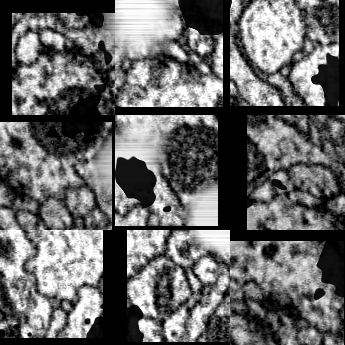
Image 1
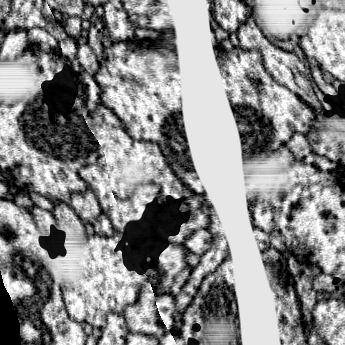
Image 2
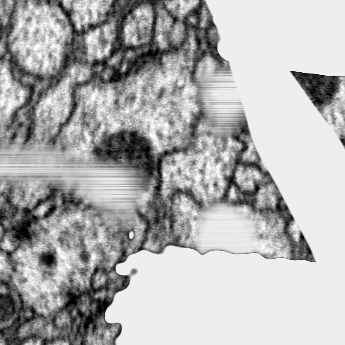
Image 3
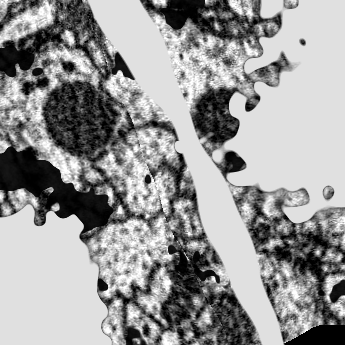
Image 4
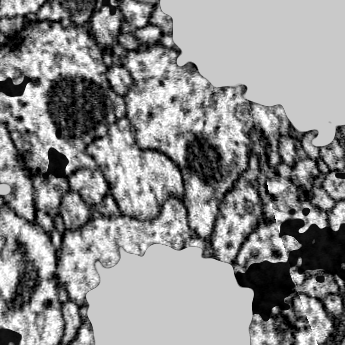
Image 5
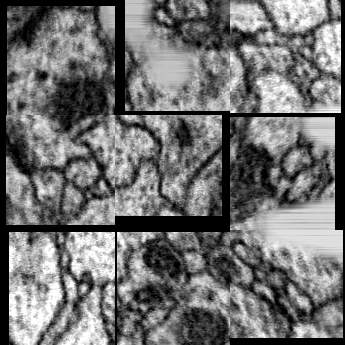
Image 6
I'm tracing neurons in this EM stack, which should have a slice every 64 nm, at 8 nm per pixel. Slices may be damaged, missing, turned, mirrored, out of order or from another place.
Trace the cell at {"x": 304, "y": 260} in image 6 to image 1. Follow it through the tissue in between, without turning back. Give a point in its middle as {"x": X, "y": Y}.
{"x": 298, "y": 267}

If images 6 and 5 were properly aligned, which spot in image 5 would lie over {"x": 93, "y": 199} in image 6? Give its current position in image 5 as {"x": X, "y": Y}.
{"x": 101, "y": 220}

